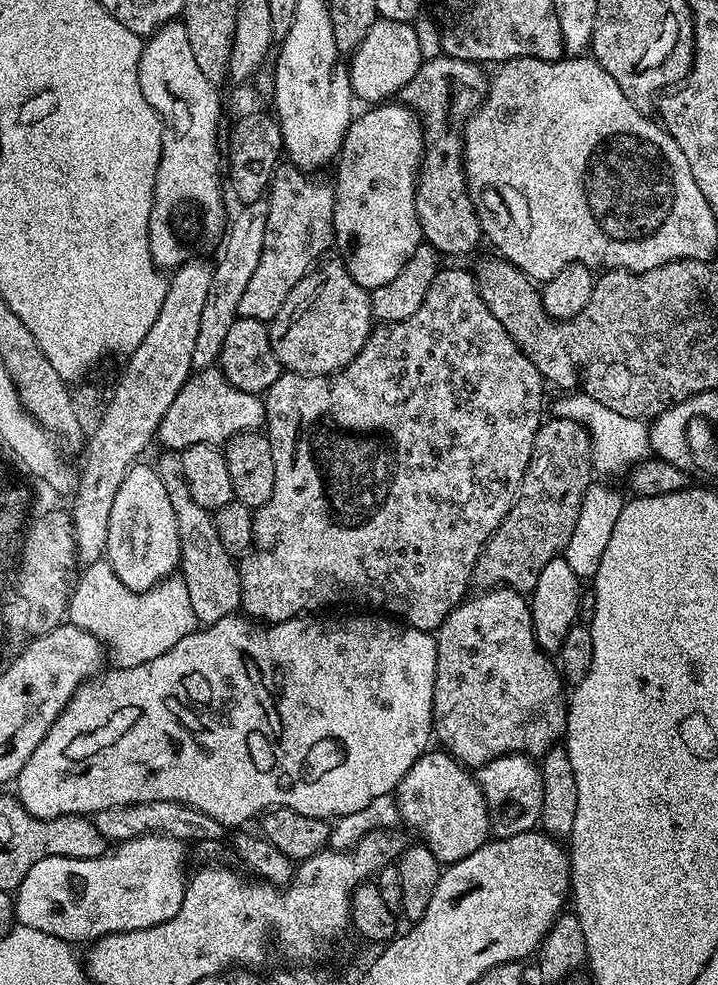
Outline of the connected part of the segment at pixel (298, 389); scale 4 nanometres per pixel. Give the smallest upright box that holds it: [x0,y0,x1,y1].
[263,267,546,632]

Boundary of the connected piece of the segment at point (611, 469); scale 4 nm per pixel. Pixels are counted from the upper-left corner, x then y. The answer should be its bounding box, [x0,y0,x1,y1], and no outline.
[554,393,651,473]

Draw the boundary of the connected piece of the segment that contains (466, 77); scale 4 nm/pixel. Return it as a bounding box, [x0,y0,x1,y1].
[398,54,489,257]

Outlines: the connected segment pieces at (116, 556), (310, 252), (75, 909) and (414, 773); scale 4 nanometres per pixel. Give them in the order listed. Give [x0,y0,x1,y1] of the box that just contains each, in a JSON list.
[[106,462,180,592],[237,162,336,322],[14,835,186,942],[394,750,490,866]]

